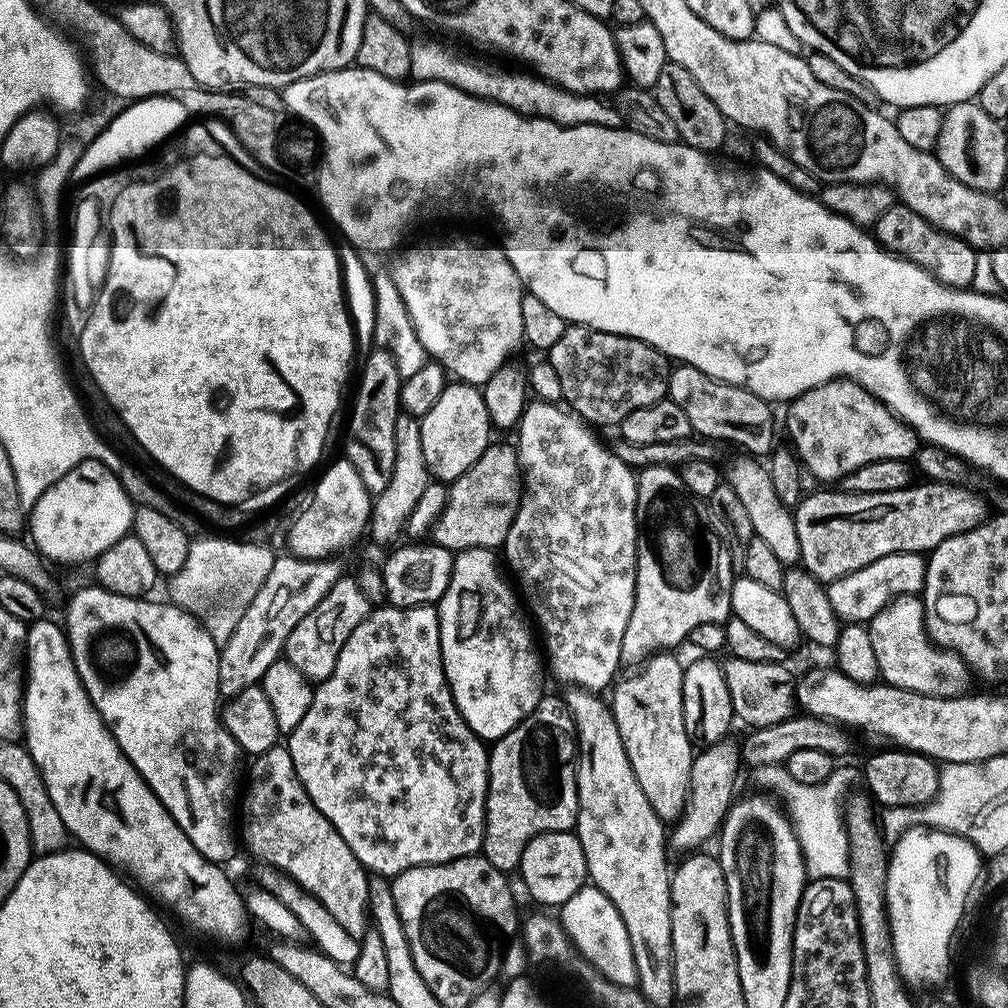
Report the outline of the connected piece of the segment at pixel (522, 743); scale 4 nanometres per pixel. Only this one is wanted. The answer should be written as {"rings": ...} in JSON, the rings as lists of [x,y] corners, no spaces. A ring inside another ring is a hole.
{"rings":[[[541,695],[538,706],[522,723],[514,726],[502,739],[491,745],[488,753],[488,806],[484,809],[484,846],[482,854],[502,873],[512,874],[519,869],[520,859],[526,850],[526,846],[535,836],[544,832],[571,832],[576,826],[576,814],[580,811],[578,794],[576,793],[576,761],[578,759],[578,745],[576,743],[576,723],[572,720],[572,713],[568,711],[568,705],[563,699],[556,696]]]}

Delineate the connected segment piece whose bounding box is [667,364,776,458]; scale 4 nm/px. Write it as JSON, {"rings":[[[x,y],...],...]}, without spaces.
{"rings":[[[680,364],[669,371],[667,399],[686,410],[686,418],[690,418],[690,426],[697,437],[741,444],[745,453],[756,458],[767,457],[774,447],[772,439],[776,436],[776,424],[772,421],[773,405],[742,386],[715,380],[702,370]]]}

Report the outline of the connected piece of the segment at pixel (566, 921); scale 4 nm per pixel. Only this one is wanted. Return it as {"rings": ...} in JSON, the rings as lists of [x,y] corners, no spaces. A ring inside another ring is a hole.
{"rings":[[[594,886],[579,888],[565,904],[559,905],[558,912],[565,936],[572,941],[572,947],[591,967],[618,988],[631,990],[637,987],[636,963],[630,946],[630,934],[626,934],[626,926],[618,910],[614,910],[614,902],[610,902],[610,898],[602,894],[602,890]]]}

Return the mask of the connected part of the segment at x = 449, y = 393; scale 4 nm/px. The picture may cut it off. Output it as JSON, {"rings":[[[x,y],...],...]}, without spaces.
{"rings":[[[449,383],[442,390],[438,402],[430,406],[425,416],[419,417],[419,422],[422,430],[422,458],[426,458],[428,474],[433,481],[456,480],[466,474],[466,470],[470,470],[470,466],[474,466],[474,462],[478,462],[478,458],[482,458],[488,449],[490,421],[484,393],[475,384]]]}

